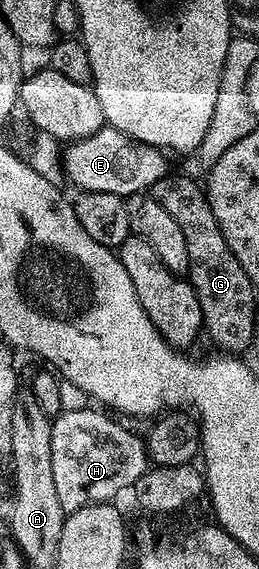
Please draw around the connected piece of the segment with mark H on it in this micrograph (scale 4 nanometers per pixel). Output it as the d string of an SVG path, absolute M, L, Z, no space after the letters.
M96 407L66 410L51 418L50 460L54 466L54 487L58 491L58 503L62 503L65 514L76 512L87 505L111 502L123 489L124 492L131 490L134 482L150 467L144 437L119 425L115 416L93 408Z

